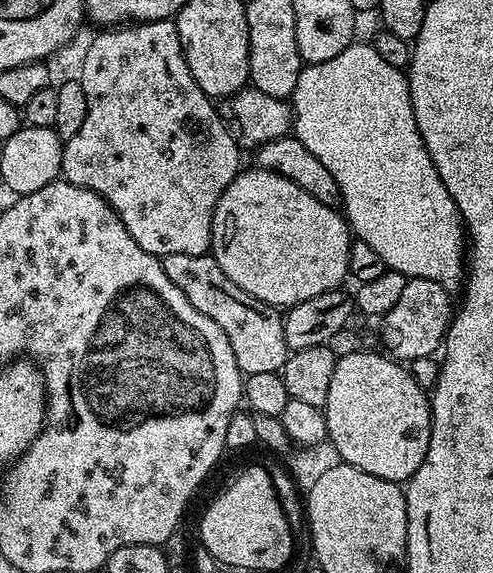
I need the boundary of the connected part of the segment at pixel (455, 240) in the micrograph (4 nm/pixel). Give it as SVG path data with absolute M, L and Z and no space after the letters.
M352 43L344 50L340 50L340 54L336 54L336 58L328 58L328 62L306 64L303 67L300 78L296 78L296 90L292 97L292 135L300 142L304 142L304 146L308 146L308 150L312 150L312 154L316 154L316 158L320 158L322 165L327 168L328 174L332 174L332 178L336 178L336 186L340 186L342 195L340 208L344 213L346 223L350 225L351 233L357 239L368 242L368 246L372 246L372 250L376 250L376 254L380 254L380 258L384 258L387 269L394 269L407 278L434 279L440 286L449 290L454 290L457 284L459 287L463 283L464 261L468 256L468 237L464 231L462 216L458 213L458 207L454 205L454 200L448 194L448 190L424 146L420 130L416 126L416 114L412 110L410 101L410 81L407 73L396 66L388 66L388 62L384 62L384 58L380 58L380 54L374 49L373 43Z

